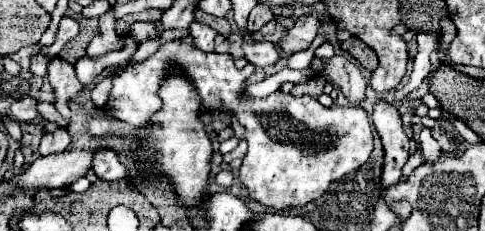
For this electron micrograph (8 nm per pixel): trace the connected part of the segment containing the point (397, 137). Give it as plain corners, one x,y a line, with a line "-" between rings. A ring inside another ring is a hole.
377,102
373,112
373,124
383,144
383,172
381,186
393,186
401,178
401,168
409,158
409,138
403,132
401,114
387,102

